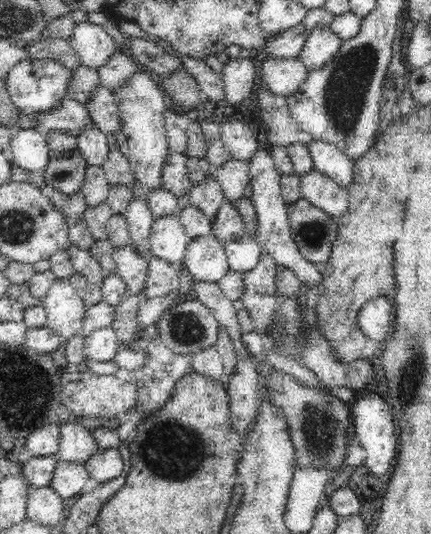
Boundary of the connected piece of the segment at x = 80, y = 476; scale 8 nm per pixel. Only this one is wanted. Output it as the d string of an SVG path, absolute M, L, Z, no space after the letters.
M58 460L49 485L63 499L67 499L74 494L80 494L80 490L84 488L89 477L90 473L86 467L77 463Z

